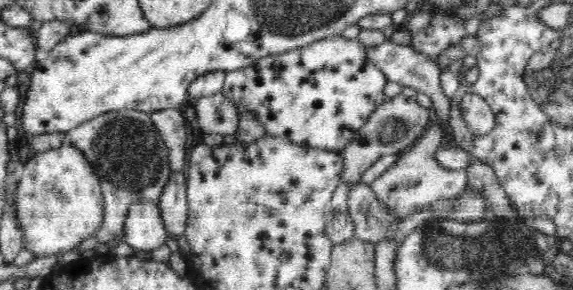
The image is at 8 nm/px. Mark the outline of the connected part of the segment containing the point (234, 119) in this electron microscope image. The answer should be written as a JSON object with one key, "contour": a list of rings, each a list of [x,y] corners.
{"contour":[[[222,91],[192,101],[203,135],[227,136],[238,131],[240,114]]]}

